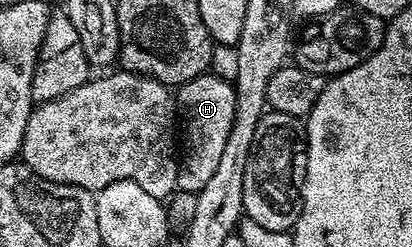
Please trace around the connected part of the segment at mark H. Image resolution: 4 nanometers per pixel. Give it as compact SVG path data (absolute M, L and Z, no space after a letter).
M204 74L189 82L178 85L177 112L181 124L187 127L187 149L182 149L179 160L179 177L176 189L183 194L196 194L205 182L216 173L225 142L229 139L231 123L234 120L235 85L230 80L214 74Z

